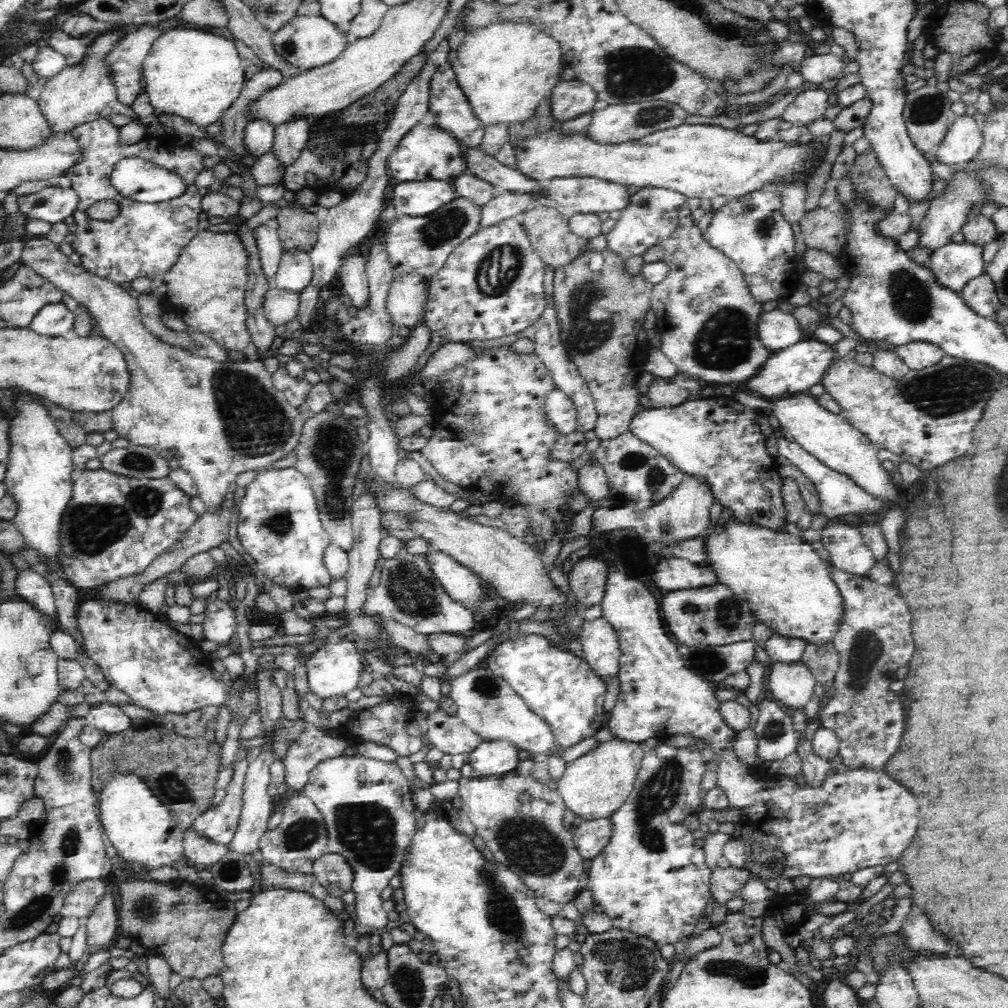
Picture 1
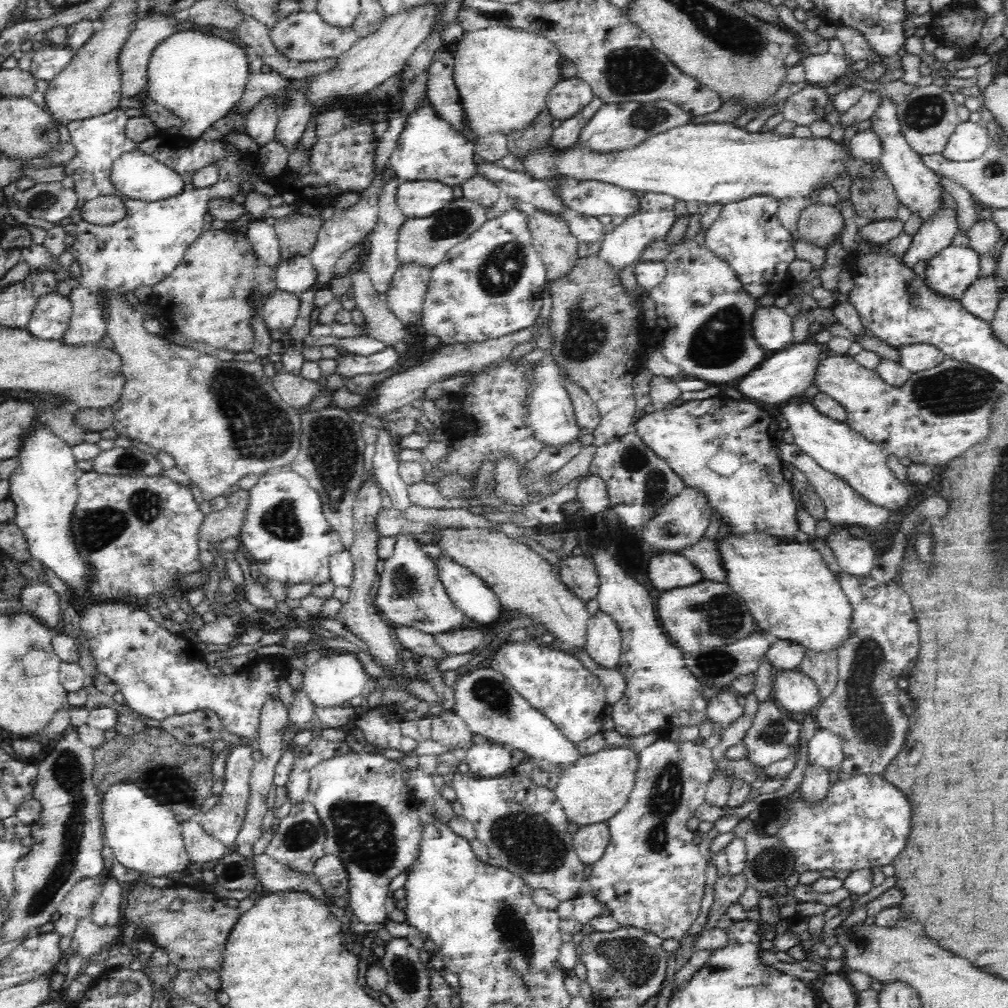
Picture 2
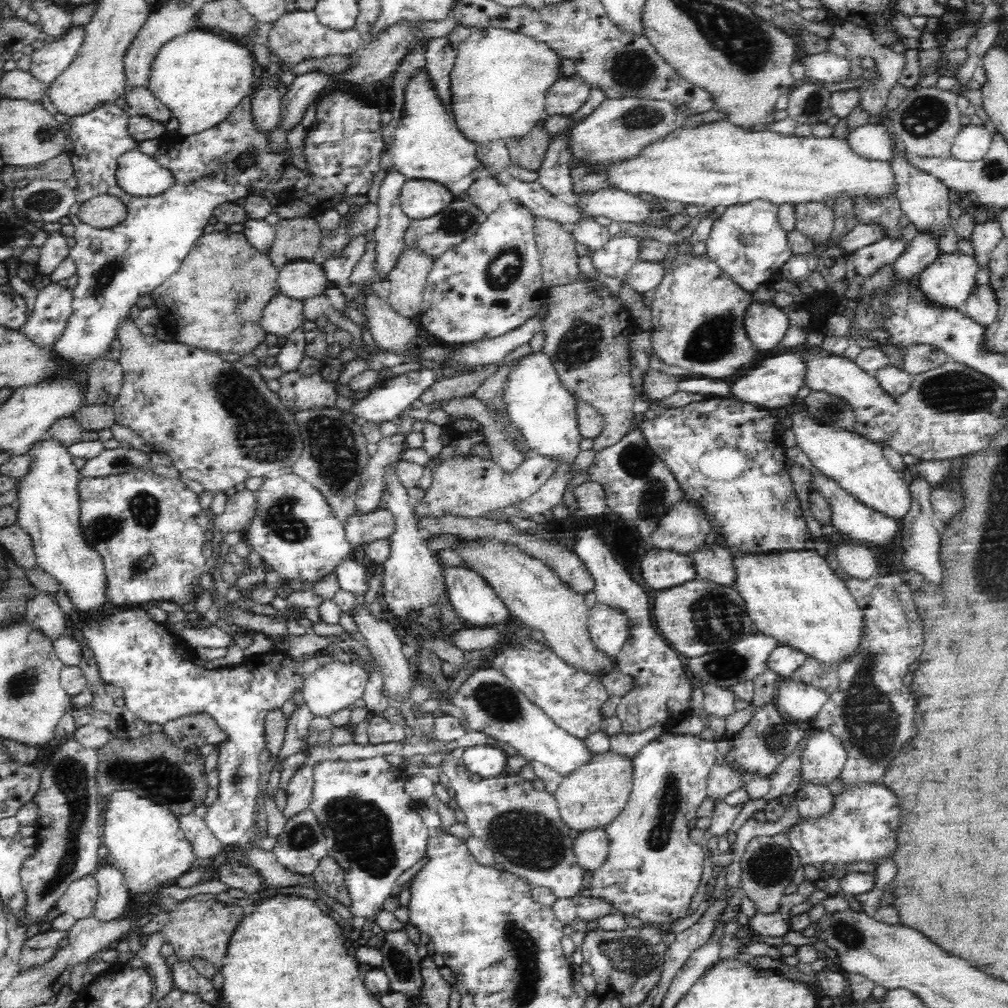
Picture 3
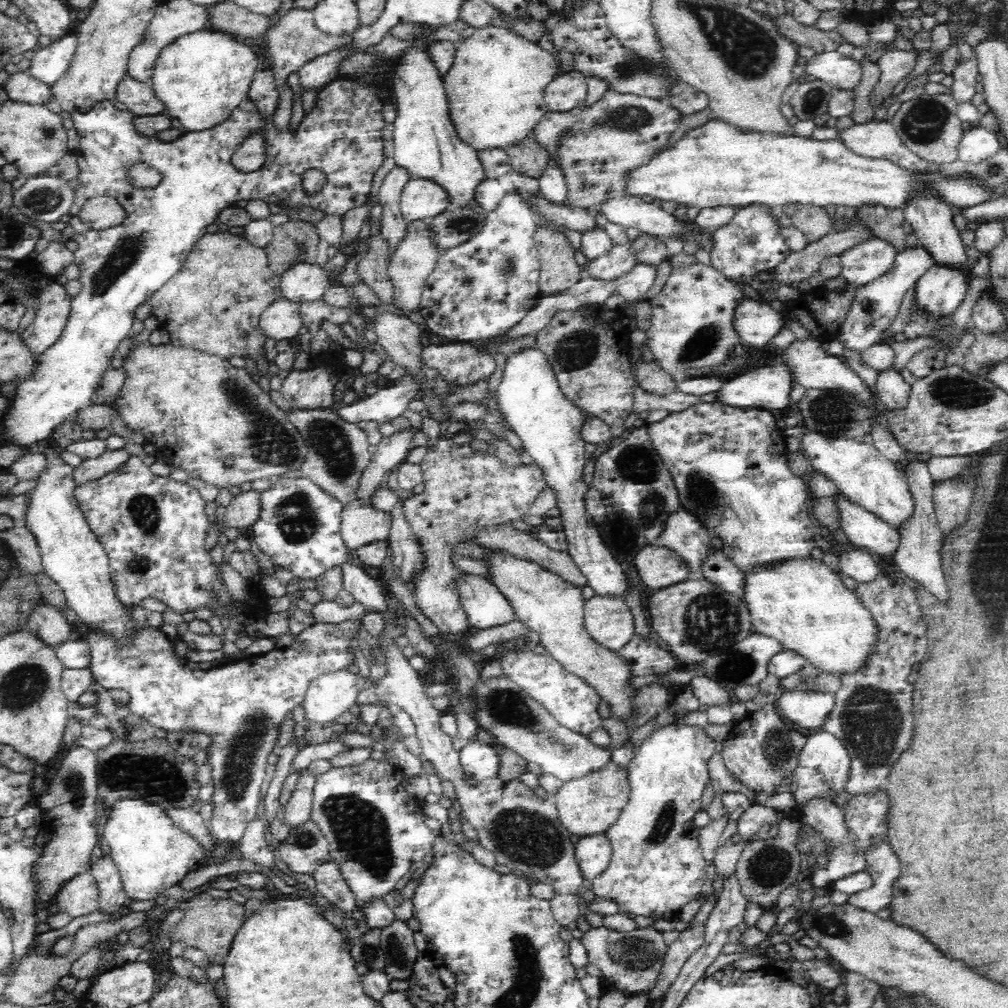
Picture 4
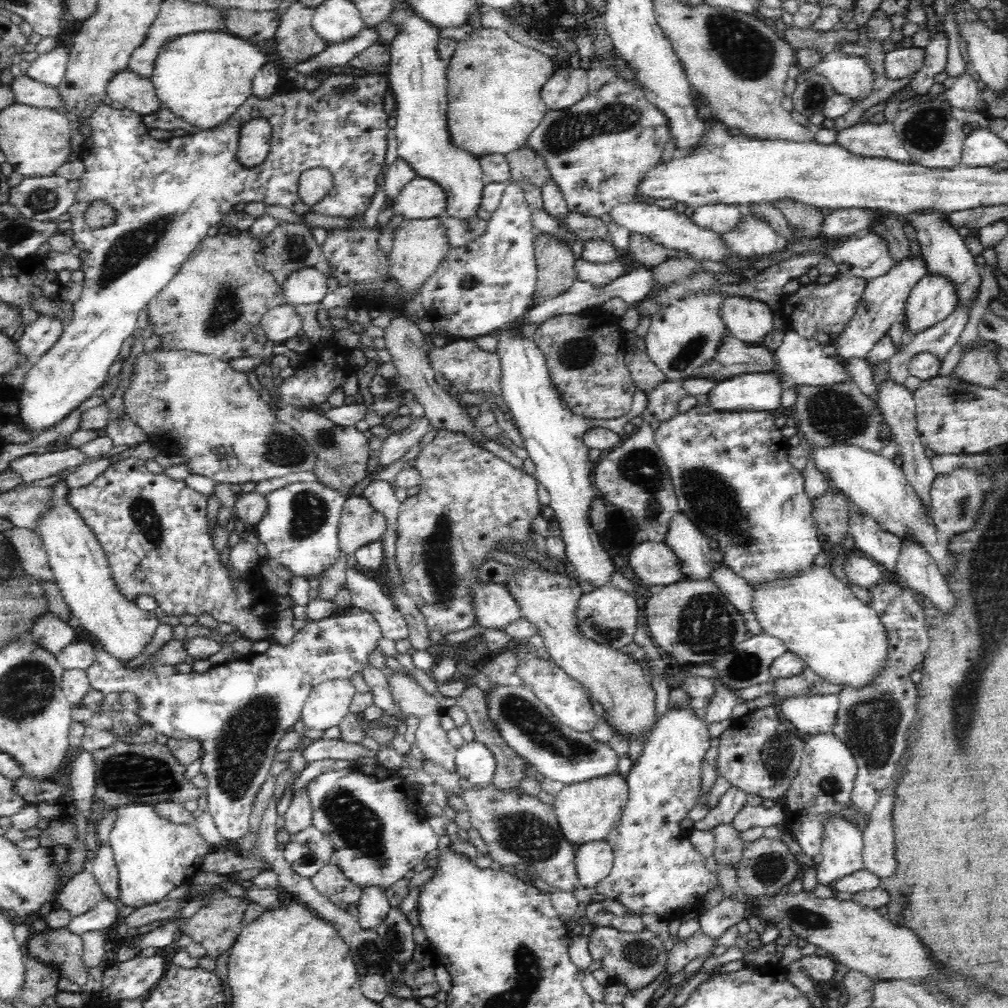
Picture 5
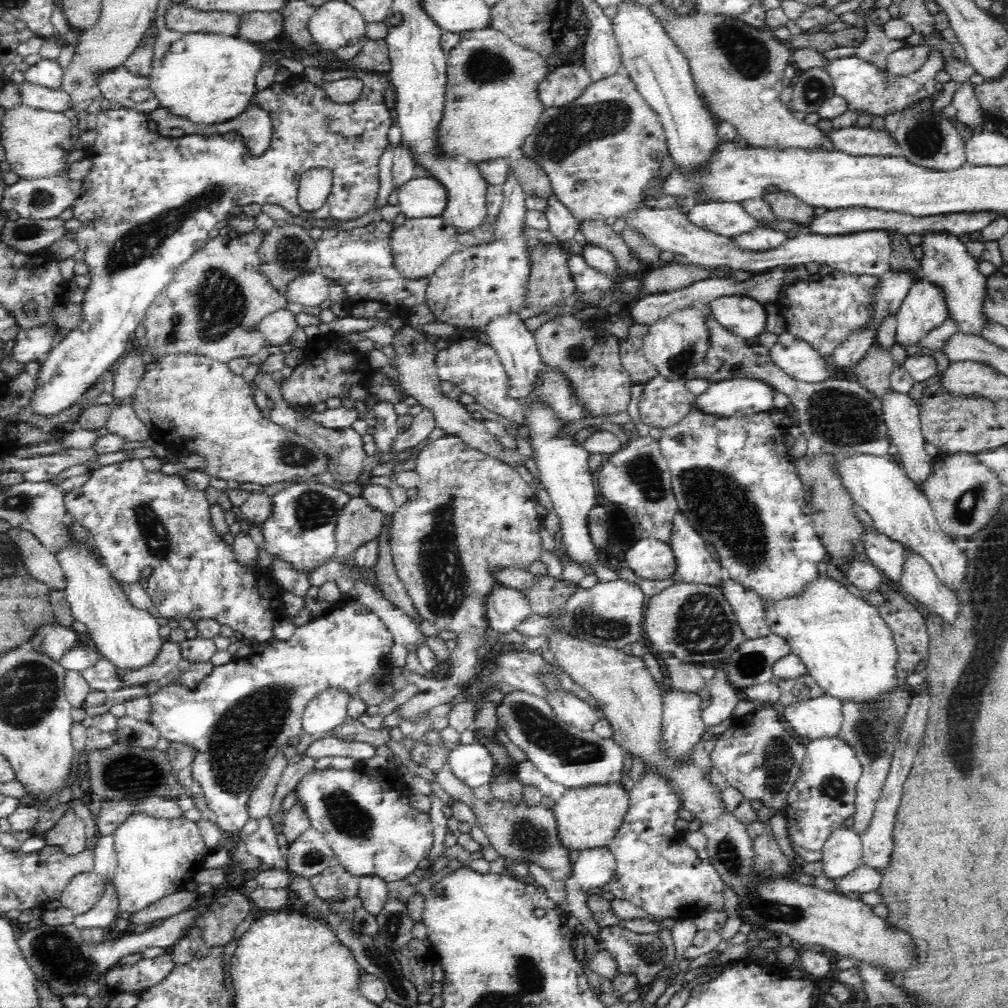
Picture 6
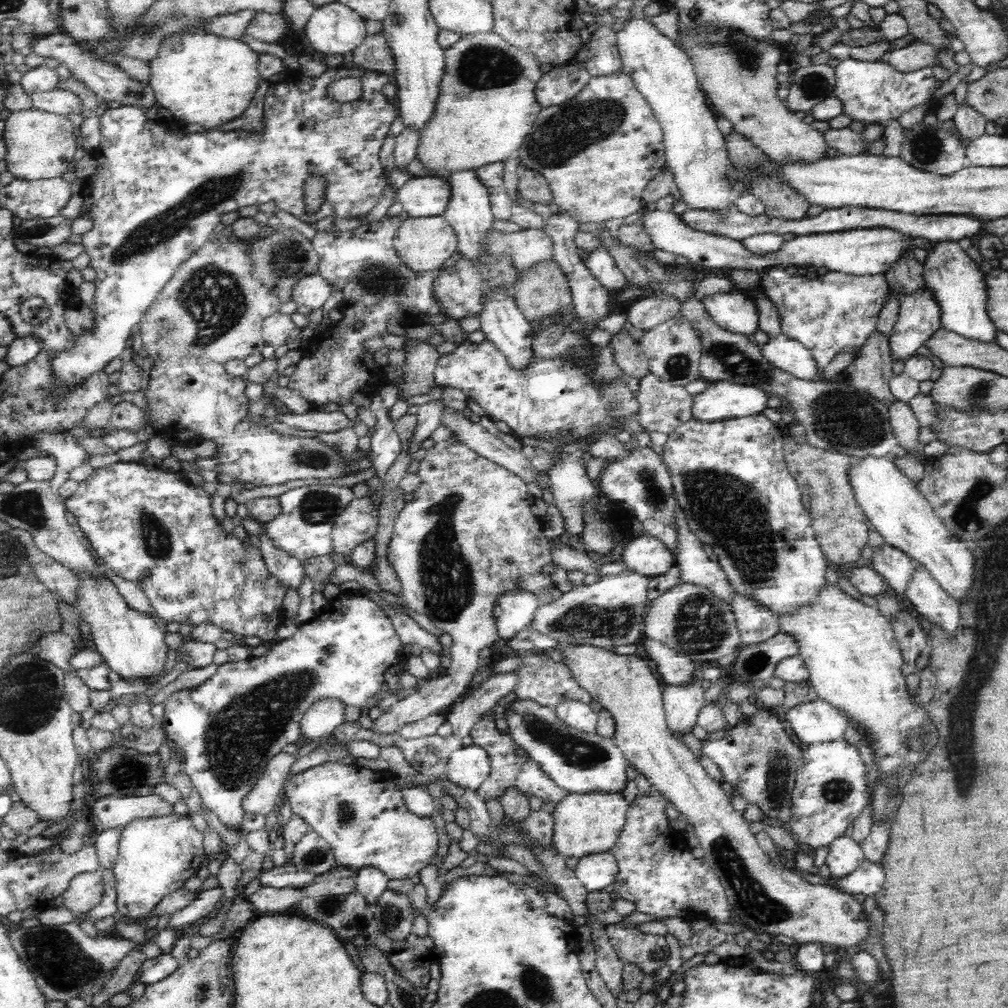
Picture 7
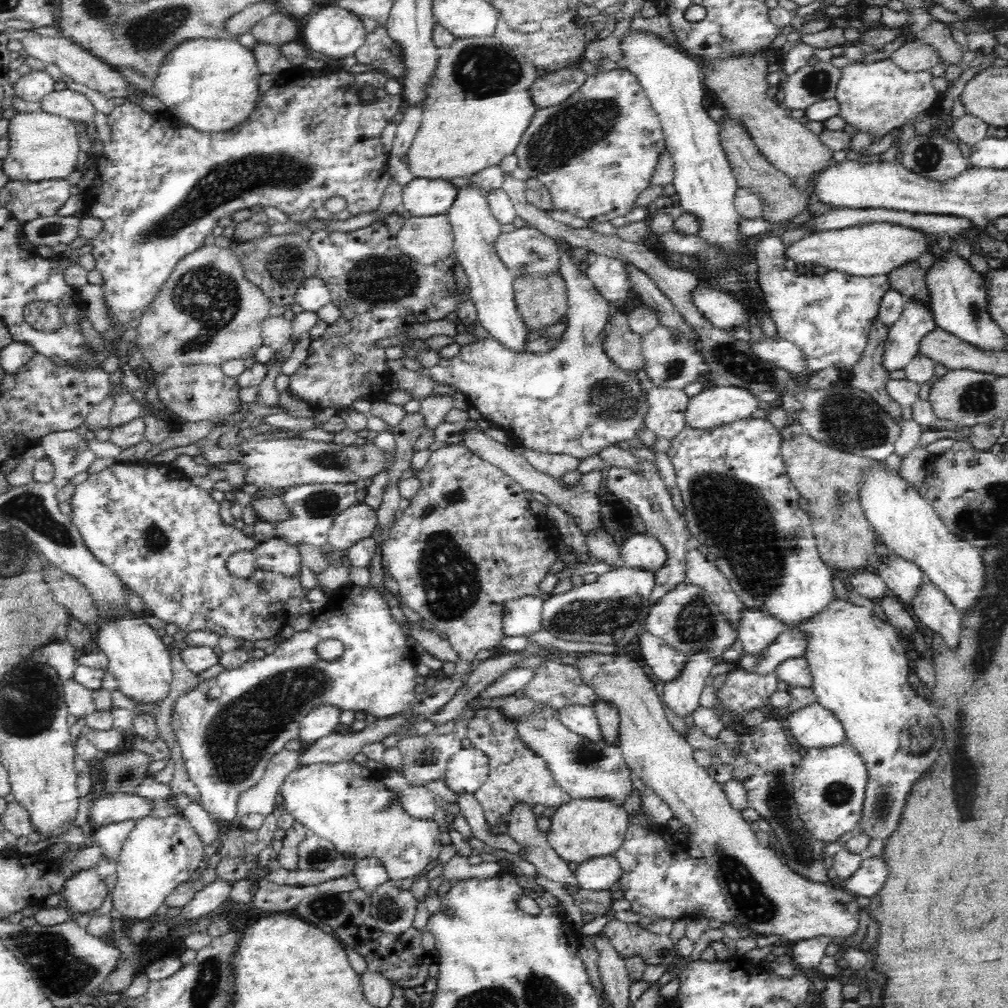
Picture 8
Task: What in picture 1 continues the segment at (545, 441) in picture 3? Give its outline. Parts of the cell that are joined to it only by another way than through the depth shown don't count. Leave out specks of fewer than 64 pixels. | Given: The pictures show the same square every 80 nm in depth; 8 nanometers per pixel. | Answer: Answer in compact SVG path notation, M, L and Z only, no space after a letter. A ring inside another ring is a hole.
M553 391L545 402L548 420L558 427L560 435L572 432L577 428L578 409L574 401L561 391Z

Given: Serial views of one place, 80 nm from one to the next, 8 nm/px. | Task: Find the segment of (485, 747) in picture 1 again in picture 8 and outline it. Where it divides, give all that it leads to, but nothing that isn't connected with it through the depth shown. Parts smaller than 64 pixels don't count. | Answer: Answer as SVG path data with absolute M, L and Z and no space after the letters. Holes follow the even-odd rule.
M461 748L454 753L447 764L446 785L455 793L475 793L487 779L489 758L476 748Z

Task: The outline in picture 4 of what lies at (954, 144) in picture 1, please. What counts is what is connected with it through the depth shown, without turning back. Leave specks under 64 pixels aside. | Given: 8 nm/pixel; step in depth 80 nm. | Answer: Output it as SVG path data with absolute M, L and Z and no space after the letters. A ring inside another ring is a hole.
M971 127L964 132L958 144L958 159L960 161L979 163L998 152L1003 145L999 134L986 130L985 127Z

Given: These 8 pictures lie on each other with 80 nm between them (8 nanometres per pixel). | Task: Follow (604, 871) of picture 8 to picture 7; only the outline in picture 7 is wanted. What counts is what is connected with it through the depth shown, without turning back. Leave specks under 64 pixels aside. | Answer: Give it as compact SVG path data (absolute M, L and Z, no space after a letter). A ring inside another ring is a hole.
M611 851L581 856L573 871L580 884L589 891L602 891L618 875L618 862Z

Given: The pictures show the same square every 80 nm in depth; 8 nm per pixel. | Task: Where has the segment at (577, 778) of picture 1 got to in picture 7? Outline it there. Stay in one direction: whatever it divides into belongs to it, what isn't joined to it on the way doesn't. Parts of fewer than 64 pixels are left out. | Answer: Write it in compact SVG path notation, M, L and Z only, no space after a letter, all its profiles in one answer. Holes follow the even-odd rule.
M622 791L568 793L556 803L554 817L554 848L564 857L576 857L610 851L625 823L628 802Z

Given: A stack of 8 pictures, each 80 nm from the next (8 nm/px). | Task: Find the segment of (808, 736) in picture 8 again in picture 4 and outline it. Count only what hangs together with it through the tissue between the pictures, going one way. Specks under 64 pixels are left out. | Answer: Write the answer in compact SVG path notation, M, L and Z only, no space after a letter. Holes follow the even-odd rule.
M783 689L778 694L776 706L788 722L812 732L824 730L823 716L834 704L834 693L806 689Z

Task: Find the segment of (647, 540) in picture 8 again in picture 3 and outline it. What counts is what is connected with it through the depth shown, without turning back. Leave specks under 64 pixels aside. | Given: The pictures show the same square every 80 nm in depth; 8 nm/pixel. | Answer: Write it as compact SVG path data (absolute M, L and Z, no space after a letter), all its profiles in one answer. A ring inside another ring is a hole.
M650 550L642 562L644 580L654 590L669 590L696 580L697 570L690 555Z

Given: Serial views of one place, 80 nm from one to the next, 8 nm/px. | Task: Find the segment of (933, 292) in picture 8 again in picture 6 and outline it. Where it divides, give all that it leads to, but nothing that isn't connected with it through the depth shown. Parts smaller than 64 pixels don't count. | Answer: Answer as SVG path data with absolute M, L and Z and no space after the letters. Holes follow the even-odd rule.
M924 231L921 236L924 257L921 259L920 276L944 287L946 299L948 299L948 309L950 309L948 317L954 317L960 323L960 332L979 335L981 328L986 322L986 316L982 310L983 300L987 293L988 277L980 272L978 269L978 260L968 253L967 246L964 245L964 242L960 242L958 235L946 231Z

